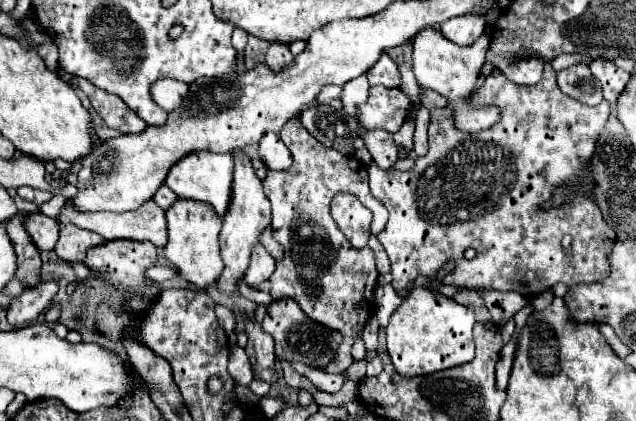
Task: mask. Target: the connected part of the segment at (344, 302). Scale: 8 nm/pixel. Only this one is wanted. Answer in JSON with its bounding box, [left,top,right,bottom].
[263,118,389,372]

